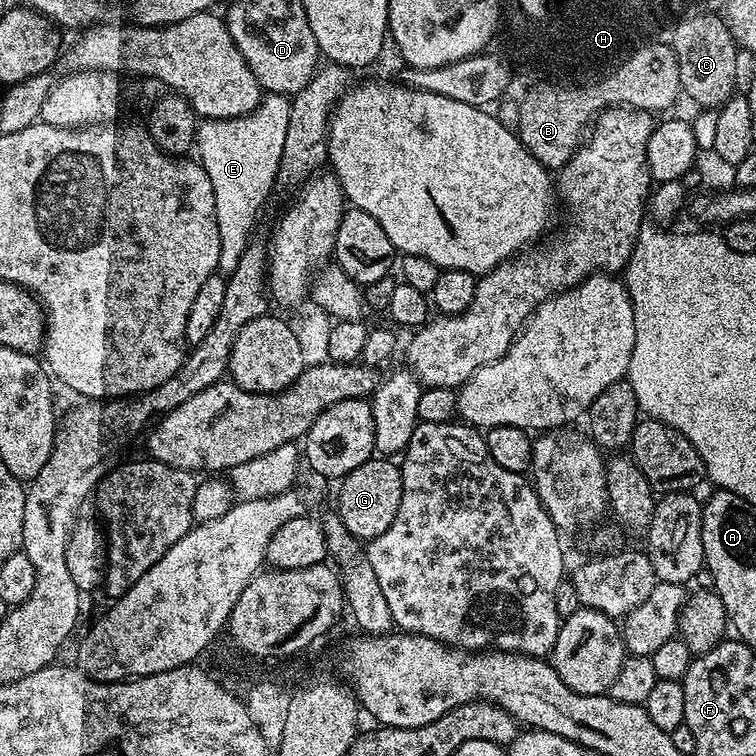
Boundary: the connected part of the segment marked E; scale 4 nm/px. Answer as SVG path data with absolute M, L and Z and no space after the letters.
M268 94L261 99L260 104L250 114L239 116L238 118L226 118L225 120L205 120L199 121L196 130L196 142L194 145L195 155L198 157L198 163L204 167L206 174L210 174L210 186L214 186L214 210L218 214L218 269L221 273L227 274L233 272L242 258L242 254L248 249L250 241L253 239L252 227L256 224L256 215L260 212L260 207L268 200L268 191L274 188L276 176L280 173L280 159L282 158L282 146L286 146L286 126L290 126L290 100L287 96L278 96Z

